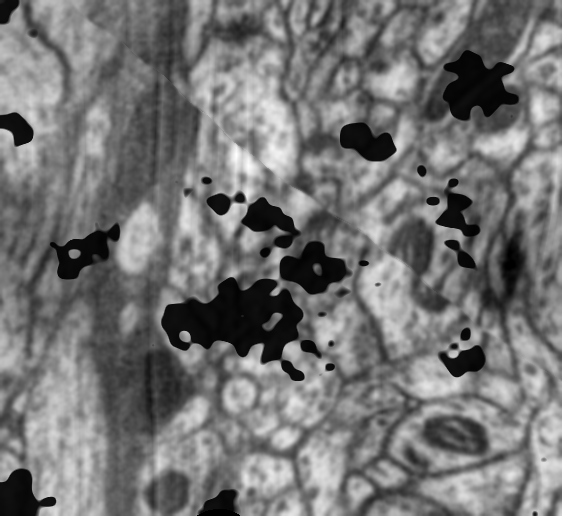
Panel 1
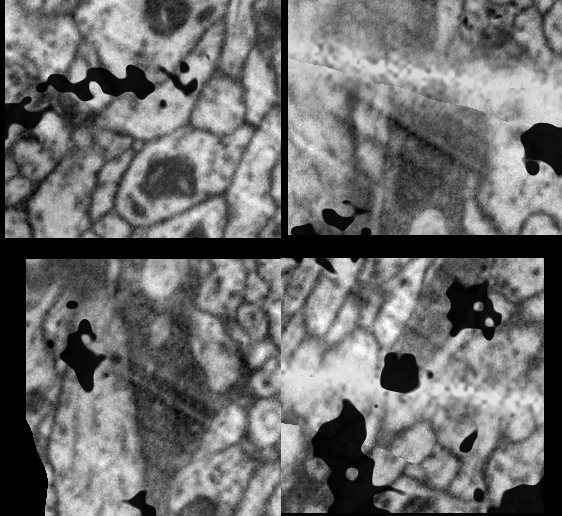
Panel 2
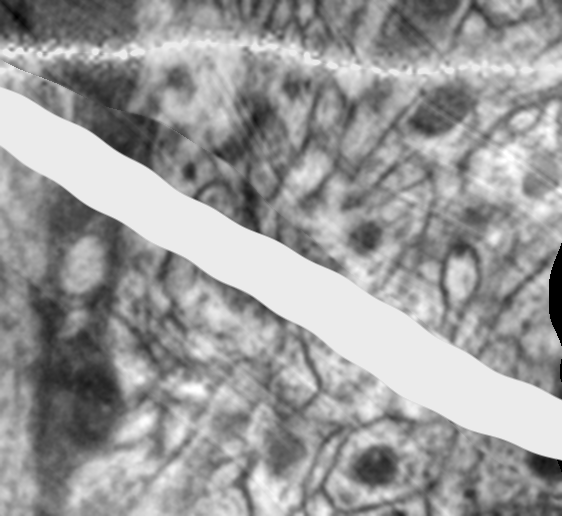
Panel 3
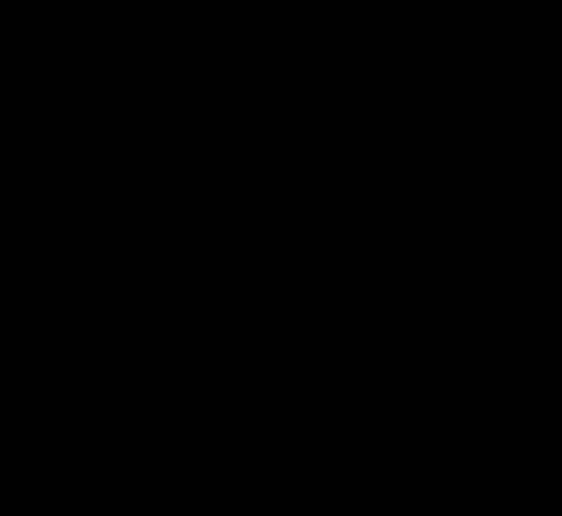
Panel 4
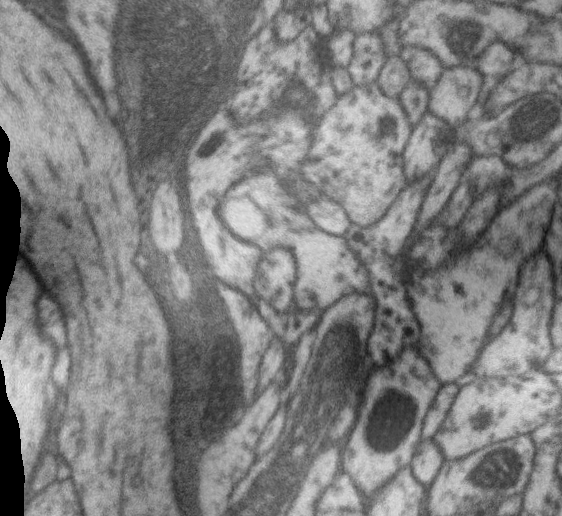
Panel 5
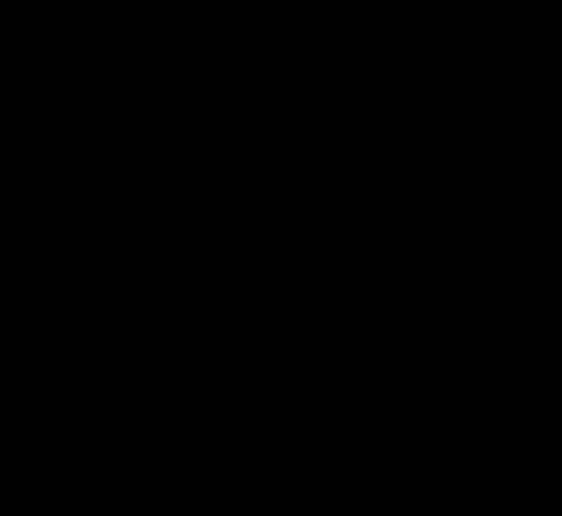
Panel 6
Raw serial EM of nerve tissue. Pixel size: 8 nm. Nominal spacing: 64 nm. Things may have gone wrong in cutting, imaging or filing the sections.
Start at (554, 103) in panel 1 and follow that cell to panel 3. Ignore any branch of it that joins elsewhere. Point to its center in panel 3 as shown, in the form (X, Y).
(493, 111)

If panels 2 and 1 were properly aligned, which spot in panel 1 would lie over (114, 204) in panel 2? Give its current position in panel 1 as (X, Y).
(386, 448)

